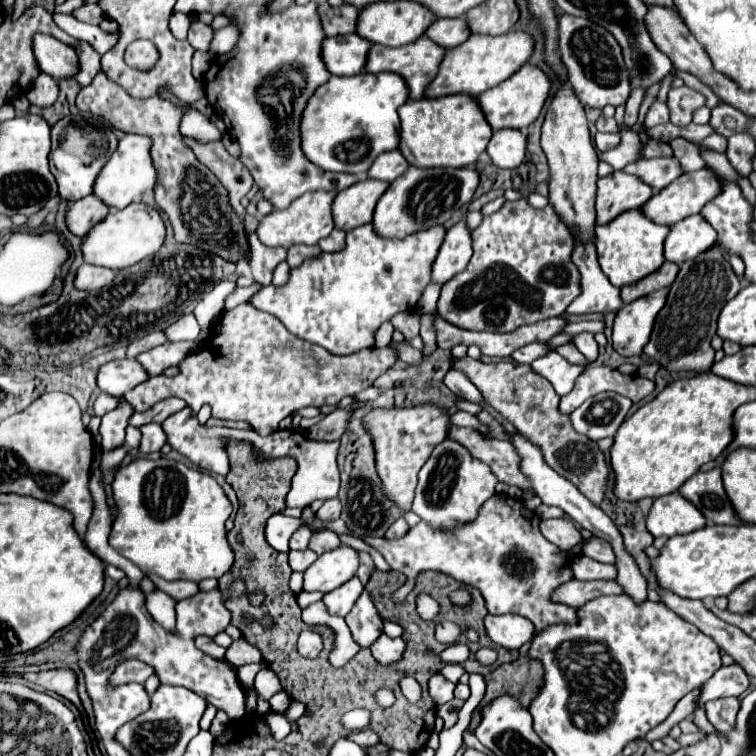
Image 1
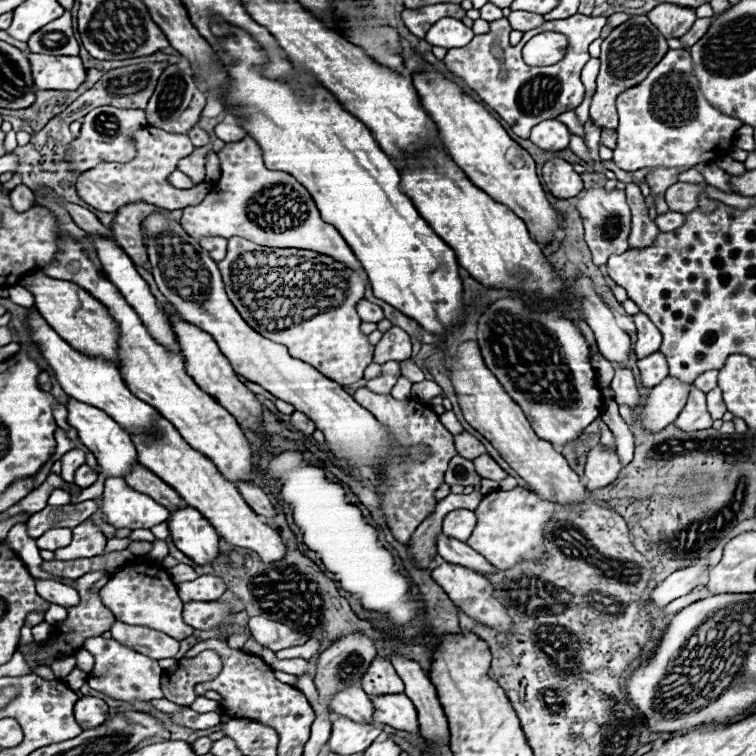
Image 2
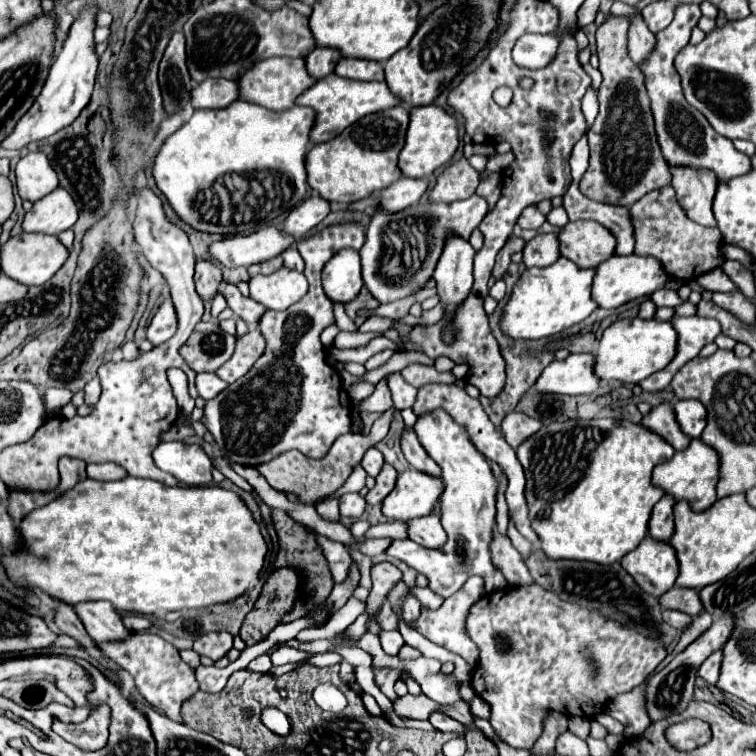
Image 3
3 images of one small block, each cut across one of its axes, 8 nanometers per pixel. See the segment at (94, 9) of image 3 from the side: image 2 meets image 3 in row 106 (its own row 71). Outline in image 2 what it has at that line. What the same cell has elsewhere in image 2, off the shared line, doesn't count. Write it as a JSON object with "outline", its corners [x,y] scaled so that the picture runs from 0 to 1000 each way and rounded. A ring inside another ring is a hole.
{"outline":[[[40,69],[37,79],[50,119],[101,119],[114,103],[106,74],[63,74]]]}

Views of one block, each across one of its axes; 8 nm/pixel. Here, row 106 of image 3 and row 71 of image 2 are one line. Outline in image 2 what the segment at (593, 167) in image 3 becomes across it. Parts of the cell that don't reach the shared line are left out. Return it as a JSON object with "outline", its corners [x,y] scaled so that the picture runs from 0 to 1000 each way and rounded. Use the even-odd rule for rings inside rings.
{"outline":[[[836,21],[825,32],[815,34],[807,48],[796,56],[796,71],[794,71],[794,98],[791,98],[791,116],[783,127],[780,138],[780,156],[791,169],[812,172],[817,167],[817,151],[815,151],[815,127],[820,122],[828,122],[831,116],[847,111],[857,95],[876,79],[878,69],[884,69],[881,50],[870,42],[870,37],[854,24],[854,21]]]}

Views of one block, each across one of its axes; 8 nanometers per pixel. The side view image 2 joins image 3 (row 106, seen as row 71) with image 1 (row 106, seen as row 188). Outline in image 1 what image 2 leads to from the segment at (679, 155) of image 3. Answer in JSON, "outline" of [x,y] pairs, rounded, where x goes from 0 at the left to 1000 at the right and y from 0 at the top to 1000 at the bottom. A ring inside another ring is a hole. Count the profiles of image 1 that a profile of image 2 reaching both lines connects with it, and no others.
{"outline":[[[865,135],[854,151],[854,159],[852,164],[854,167],[868,167],[868,164],[881,164],[886,161],[886,148],[884,148],[884,140],[876,138],[876,135]]]}

